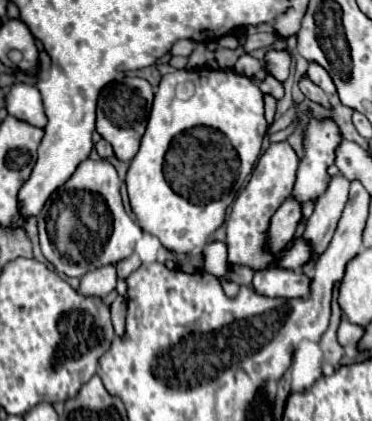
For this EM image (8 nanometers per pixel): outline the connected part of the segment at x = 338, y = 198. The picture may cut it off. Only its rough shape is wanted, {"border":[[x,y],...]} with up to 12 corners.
{"border":[[333,175],[327,191],[303,204],[309,219],[303,237],[315,247],[313,261],[327,249],[349,199],[349,179]]}

